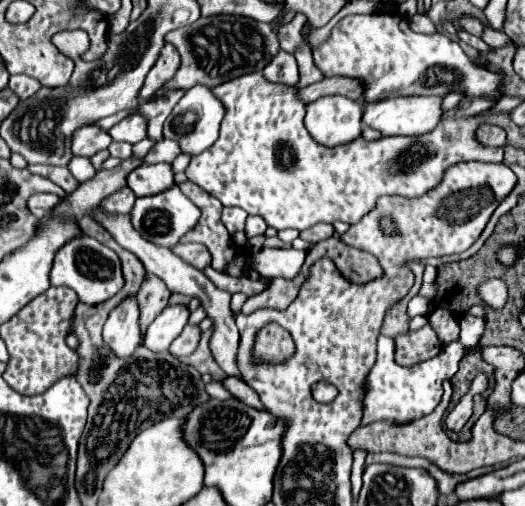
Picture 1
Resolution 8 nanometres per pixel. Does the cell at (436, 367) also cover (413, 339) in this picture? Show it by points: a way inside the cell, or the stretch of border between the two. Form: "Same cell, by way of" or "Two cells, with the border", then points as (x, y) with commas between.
Two cells, with the border (394, 339), (395, 361), (396, 364), (403, 367), (411, 367), (411, 365), (435, 358), (440, 354), (443, 346)

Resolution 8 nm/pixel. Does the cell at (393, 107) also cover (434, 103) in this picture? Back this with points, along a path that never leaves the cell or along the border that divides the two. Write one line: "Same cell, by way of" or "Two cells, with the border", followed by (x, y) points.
Same cell, by way of (412, 107)

